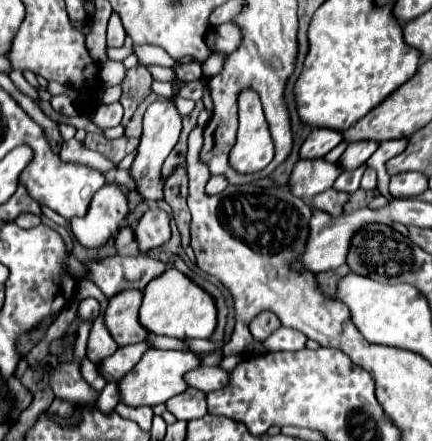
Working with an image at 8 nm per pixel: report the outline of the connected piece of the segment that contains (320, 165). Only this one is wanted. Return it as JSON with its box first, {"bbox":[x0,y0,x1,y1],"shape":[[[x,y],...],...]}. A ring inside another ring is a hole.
{"bbox":[289,159,343,199],"shape":[[[301,159],[289,177],[289,189],[301,199],[311,199],[317,193],[331,189],[335,179],[343,173],[339,163],[321,159]]]}

